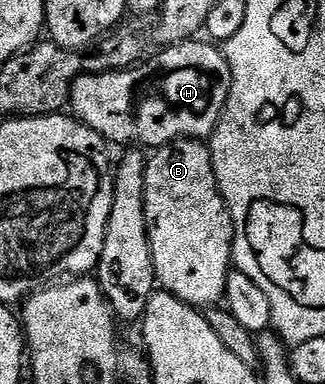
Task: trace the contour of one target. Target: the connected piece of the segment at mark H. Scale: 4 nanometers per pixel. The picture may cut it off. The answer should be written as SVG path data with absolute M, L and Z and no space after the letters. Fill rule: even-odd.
M192 38L160 51L163 53L159 56L159 93L156 96L143 96L139 100L134 71L84 71L71 84L70 115L92 128L111 146L131 146L135 139L147 139L151 144L162 146L180 138L202 141L210 137L231 92L231 67L214 43L199 42Z

